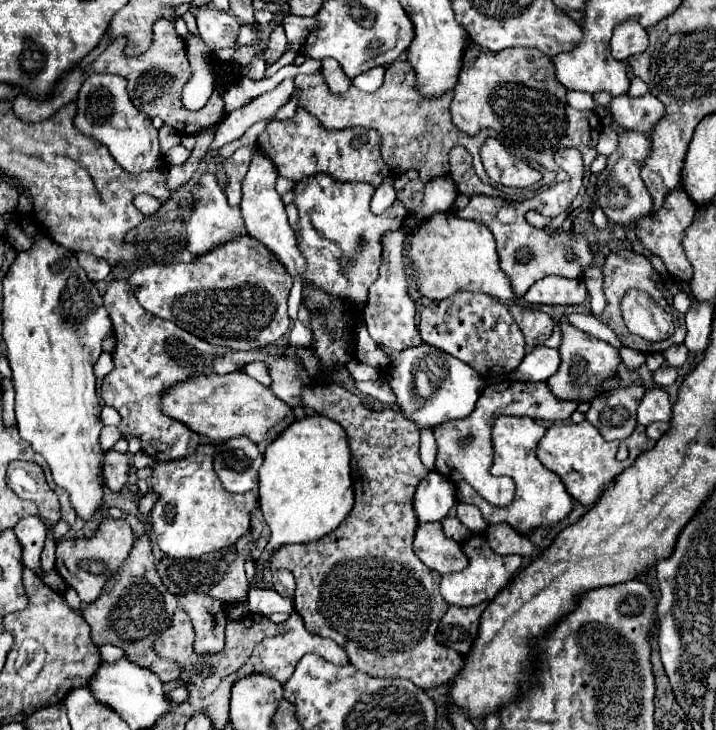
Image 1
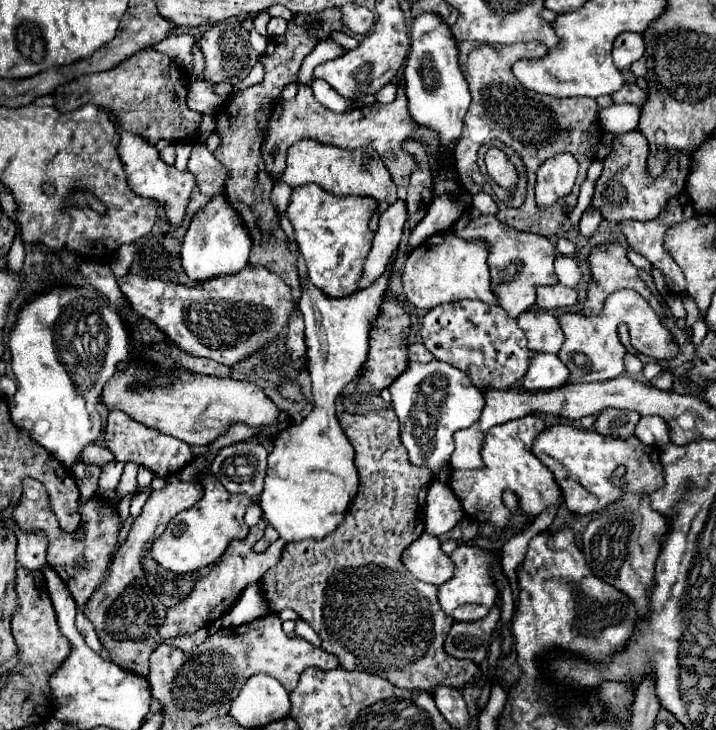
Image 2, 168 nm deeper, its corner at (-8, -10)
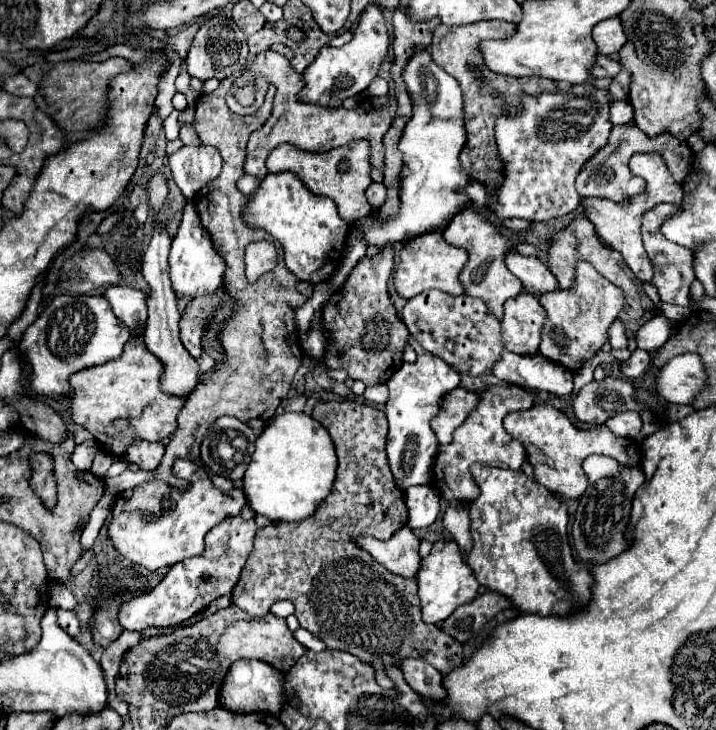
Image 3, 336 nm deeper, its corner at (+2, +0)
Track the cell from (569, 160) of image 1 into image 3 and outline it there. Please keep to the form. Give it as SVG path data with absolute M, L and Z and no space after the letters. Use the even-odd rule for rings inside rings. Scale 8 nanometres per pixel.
M464 208L462 212L458 212L452 218L448 228L444 230L444 238L446 238L446 242L450 242L454 246L466 248L470 254L470 260L460 274L462 284L466 286L466 294L482 298L490 306L494 316L502 318L502 304L508 298L518 296L522 290L522 284L518 282L518 278L514 278L514 274L510 274L510 270L504 264L506 256L510 252L514 252L516 246L500 232L500 226L492 224L484 214L480 214L472 208Z

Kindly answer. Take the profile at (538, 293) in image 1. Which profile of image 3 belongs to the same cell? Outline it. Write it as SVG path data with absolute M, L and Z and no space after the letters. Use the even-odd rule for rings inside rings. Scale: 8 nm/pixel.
M510 254L506 258L508 270L524 284L524 290L534 296L542 296L546 292L554 292L558 288L558 282L554 274L548 270L548 266L542 264L542 260L534 256L522 256L522 254Z

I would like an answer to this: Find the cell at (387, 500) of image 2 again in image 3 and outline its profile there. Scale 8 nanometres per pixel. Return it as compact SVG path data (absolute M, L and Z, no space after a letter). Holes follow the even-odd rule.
M330 402L316 404L312 416L330 432L336 446L338 472L334 490L330 492L330 498L318 506L318 514L314 514L314 518L306 518L306 522L270 522L266 528L258 530L254 552L250 554L240 580L234 586L232 602L250 616L262 616L268 614L274 602L290 600L296 606L294 614L300 626L320 638L330 650L344 650L366 664L380 662L384 666L398 666L408 658L424 658L436 670L448 674L464 664L462 646L450 636L442 634L440 626L426 624L422 620L418 582L414 578L392 574L382 564L374 562L374 558L354 542L354 538L360 534L388 540L408 522L406 496L394 482L386 456L388 422L384 412L364 402Z

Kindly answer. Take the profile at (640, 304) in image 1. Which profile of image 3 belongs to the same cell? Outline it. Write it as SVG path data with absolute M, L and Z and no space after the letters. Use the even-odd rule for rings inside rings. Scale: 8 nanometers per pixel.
M578 262L576 266L576 284L570 290L554 290L550 294L540 296L540 304L546 310L546 324L542 330L542 344L540 354L548 360L576 372L582 368L586 360L590 360L604 342L608 342L608 328L616 320L618 312L626 306L624 292L606 282L590 264Z

